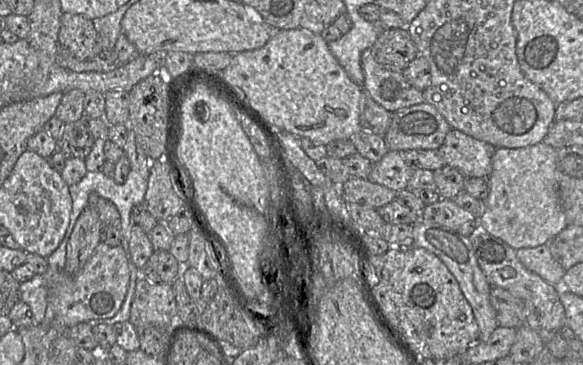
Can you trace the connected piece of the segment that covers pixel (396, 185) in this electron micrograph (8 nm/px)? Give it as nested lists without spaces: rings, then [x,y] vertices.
[[[389,150],[380,161],[373,164],[367,179],[394,191],[400,191],[407,188],[414,170],[417,169],[411,169],[406,164],[401,152]]]

